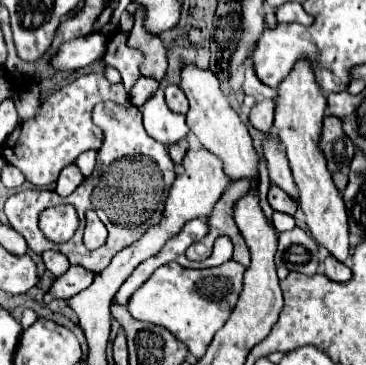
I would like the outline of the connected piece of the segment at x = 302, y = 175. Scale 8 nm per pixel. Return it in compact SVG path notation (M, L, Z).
M306 57L296 61L292 73L278 85L278 99L276 99L276 115L274 115L274 133L282 141L290 169L294 175L294 183L298 185L300 209L306 215L306 225L314 237L314 241L324 247L334 259L344 263L350 255L348 243L348 217L346 207L342 201L340 191L336 189L332 175L326 169L324 155L320 153L320 125L326 115L326 95L320 89L314 69Z

